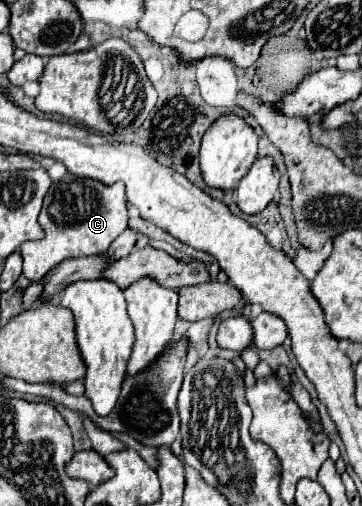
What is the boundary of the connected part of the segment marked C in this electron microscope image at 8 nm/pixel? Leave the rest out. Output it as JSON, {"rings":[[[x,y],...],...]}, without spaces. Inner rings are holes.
{"rings":[[[65,173],[63,179],[49,187],[39,213],[39,225],[43,227],[45,237],[41,241],[27,241],[19,247],[23,257],[23,275],[29,281],[41,281],[59,261],[105,253],[109,245],[127,229],[127,221],[123,183],[107,187],[99,181]]]}

